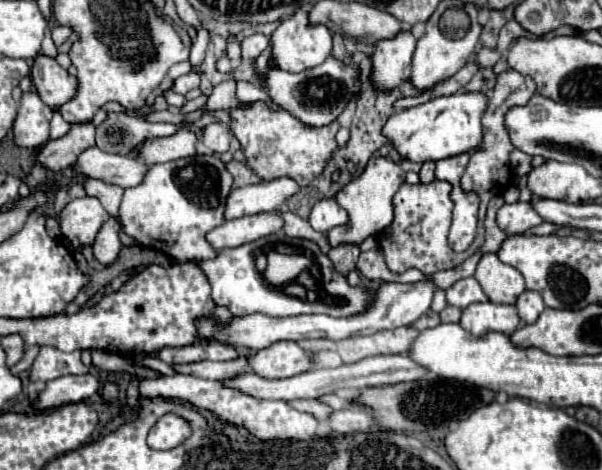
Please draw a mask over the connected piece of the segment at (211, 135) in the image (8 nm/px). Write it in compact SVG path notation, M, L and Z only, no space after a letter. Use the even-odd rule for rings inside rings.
M215 122L203 130L203 144L207 148L211 148L213 152L227 152L229 142L231 142L231 132L229 132L227 124Z

